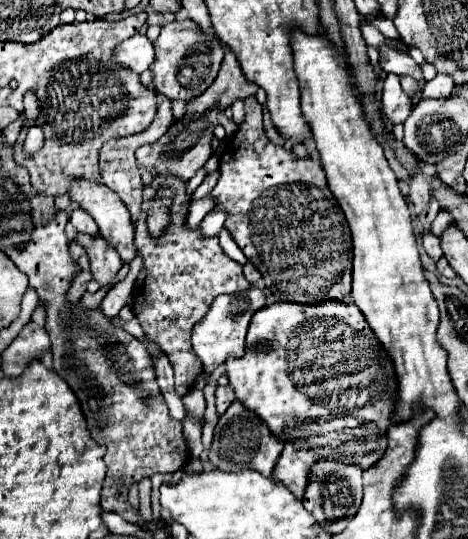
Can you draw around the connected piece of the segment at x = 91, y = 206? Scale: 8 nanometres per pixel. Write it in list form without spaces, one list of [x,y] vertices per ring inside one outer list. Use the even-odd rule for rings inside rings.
[[[73,182],[71,190],[69,190],[69,196],[71,196],[73,202],[77,202],[85,212],[89,212],[95,218],[103,238],[107,242],[113,242],[113,246],[117,246],[117,250],[121,254],[121,262],[129,264],[137,256],[137,250],[135,250],[135,244],[133,244],[135,228],[133,228],[131,212],[121,202],[121,198],[113,190],[109,190],[105,184],[95,184],[95,182]]]

